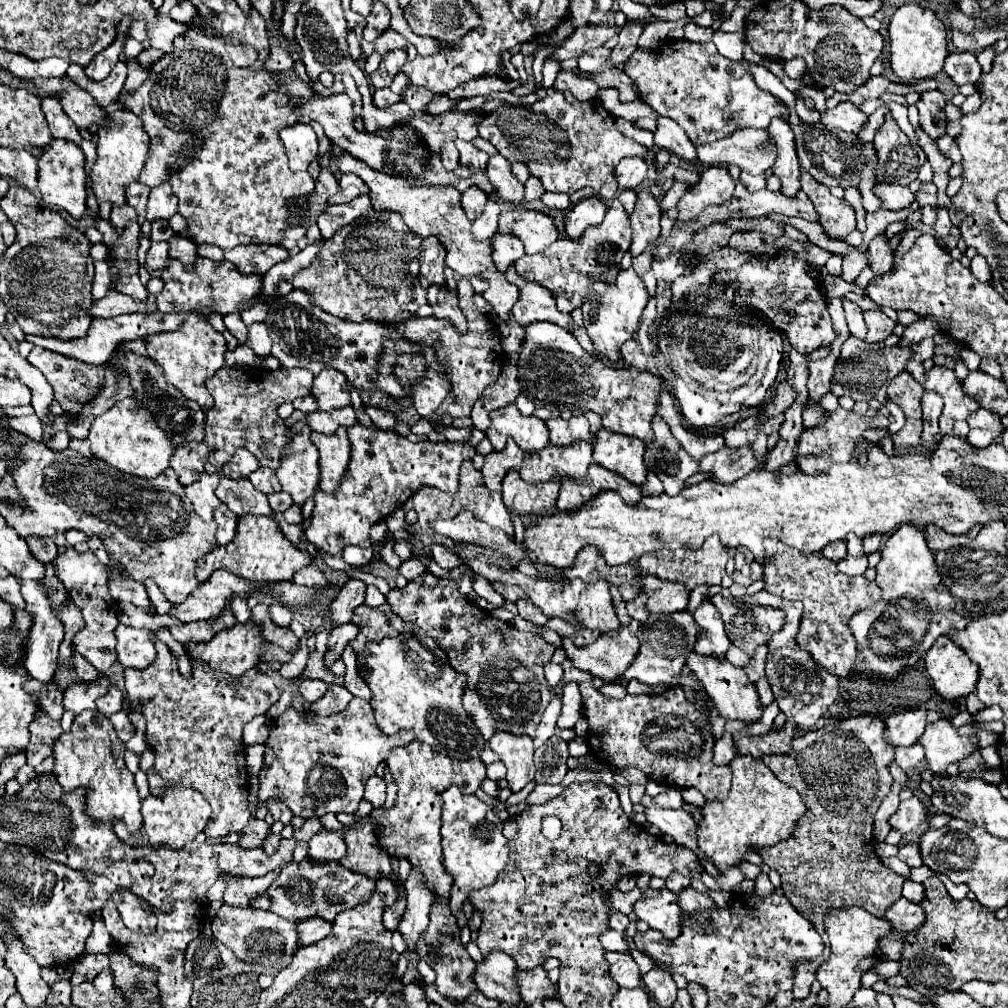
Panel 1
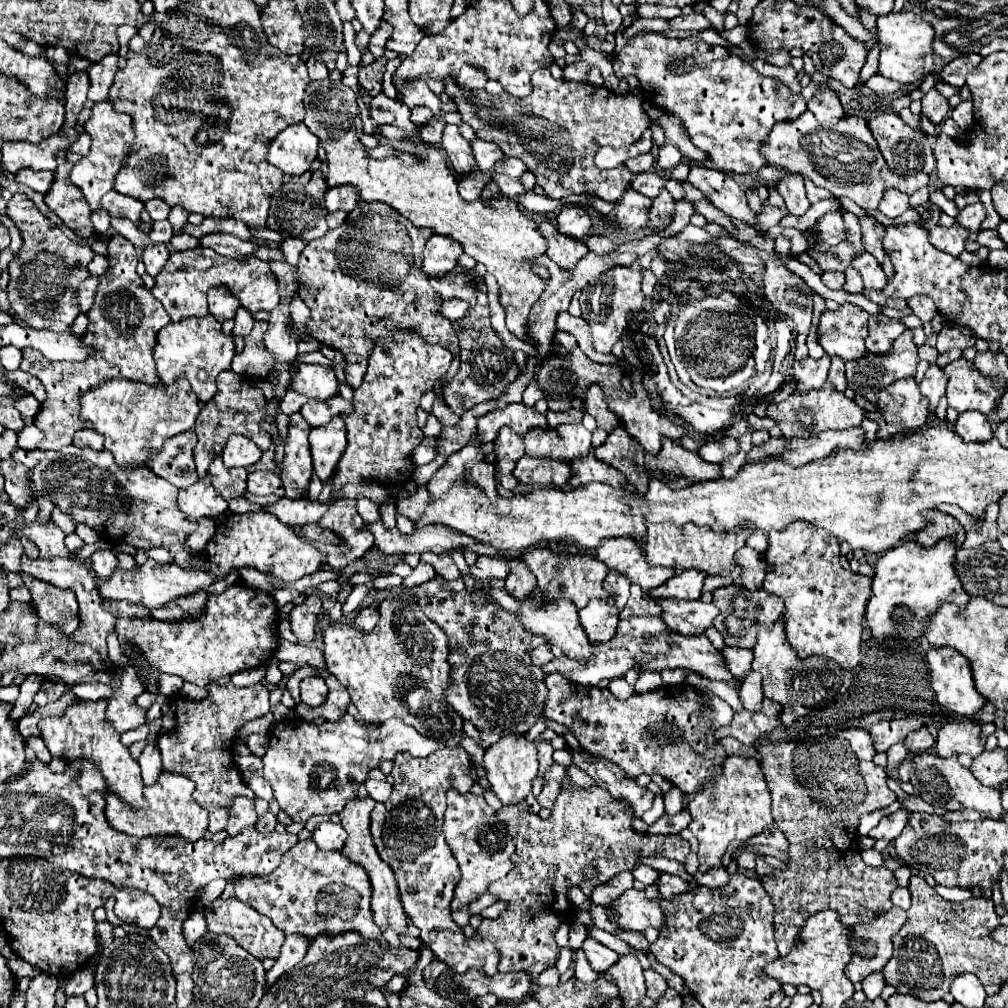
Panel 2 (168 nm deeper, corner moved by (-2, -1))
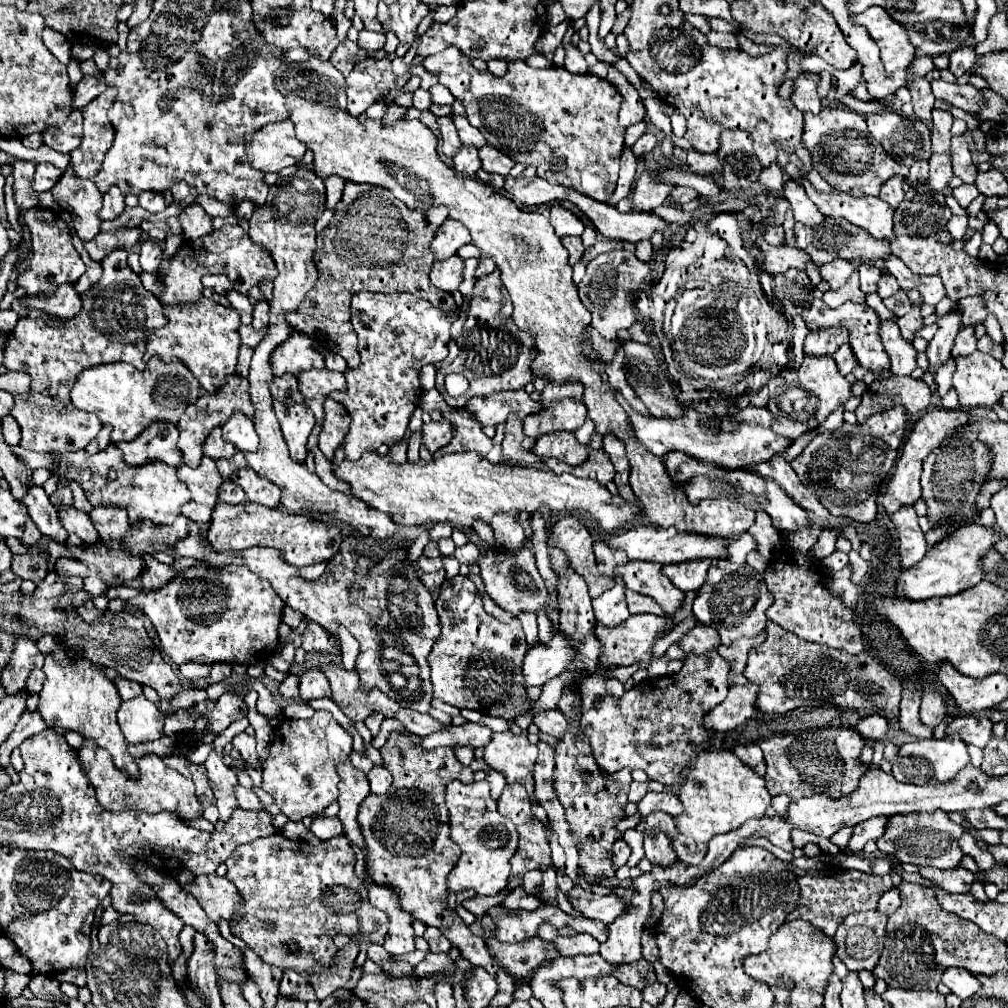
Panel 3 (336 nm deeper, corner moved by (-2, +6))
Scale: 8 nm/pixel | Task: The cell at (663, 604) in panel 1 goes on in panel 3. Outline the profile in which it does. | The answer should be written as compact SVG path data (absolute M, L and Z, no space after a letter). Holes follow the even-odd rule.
M694 559L694 561L662 567L662 575L666 575L678 589L692 591L702 587L708 569L710 569L710 559Z

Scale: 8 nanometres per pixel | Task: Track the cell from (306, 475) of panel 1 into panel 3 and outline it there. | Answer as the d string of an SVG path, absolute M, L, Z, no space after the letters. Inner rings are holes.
M274 401L274 413L282 425L282 433L288 443L292 459L304 463L308 455L308 447L306 447L308 435L316 425L314 413L306 405L294 401Z

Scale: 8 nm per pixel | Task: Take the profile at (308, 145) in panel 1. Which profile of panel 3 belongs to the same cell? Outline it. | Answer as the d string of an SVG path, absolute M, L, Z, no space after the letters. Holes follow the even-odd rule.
M290 119L282 123L264 125L252 139L250 163L260 171L282 171L296 165L308 151L304 141L294 137L294 123Z

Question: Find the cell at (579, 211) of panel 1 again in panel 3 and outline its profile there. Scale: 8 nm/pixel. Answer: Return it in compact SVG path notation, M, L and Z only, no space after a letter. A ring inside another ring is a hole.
M554 205L550 209L550 223L556 229L556 235L582 235L584 231L584 223L578 215L574 215L572 211L564 209L562 205Z

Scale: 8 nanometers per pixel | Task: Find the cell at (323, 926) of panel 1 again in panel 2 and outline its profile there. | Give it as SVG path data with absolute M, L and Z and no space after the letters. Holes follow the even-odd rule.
M288 934L274 966L270 970L266 970L266 988L270 988L282 974L286 974L290 968L294 968L306 956L306 950L308 950L306 938L302 938L298 934Z

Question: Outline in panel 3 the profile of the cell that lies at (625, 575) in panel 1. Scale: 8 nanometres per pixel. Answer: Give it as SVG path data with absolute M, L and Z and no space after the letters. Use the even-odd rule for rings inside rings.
M632 527L626 533L614 535L608 539L608 547L610 549L622 549L626 551L630 561L652 561L652 563L660 563L660 565L674 565L674 563L684 563L688 559L722 559L726 557L726 539L714 539L714 537L706 537L706 535L678 535L678 531L674 531L672 527L662 531L656 527Z

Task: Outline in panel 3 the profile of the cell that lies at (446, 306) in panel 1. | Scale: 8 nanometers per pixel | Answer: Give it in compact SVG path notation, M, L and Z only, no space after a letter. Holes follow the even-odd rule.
M454 255L450 259L436 261L430 271L430 281L440 291L448 291L448 293L456 291L462 281L462 259Z

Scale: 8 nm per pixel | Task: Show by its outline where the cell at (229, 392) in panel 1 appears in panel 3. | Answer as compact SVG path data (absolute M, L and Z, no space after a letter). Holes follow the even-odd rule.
M228 375L224 385L218 391L206 393L198 401L190 403L190 407L186 409L186 415L182 415L182 419L178 423L178 431L180 431L178 443L182 447L182 455L184 455L188 467L198 467L200 465L202 447L204 447L204 441L210 435L210 431L214 427L222 427L230 419L230 415L236 413L236 411L242 411L250 419L254 417L254 405L252 405L250 393L248 393L248 379L244 379L240 375Z

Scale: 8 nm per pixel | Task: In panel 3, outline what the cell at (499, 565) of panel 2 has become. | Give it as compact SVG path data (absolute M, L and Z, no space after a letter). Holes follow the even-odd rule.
M466 543L464 547L458 547L454 553L452 553L460 563L466 563L466 565L474 565L480 561L482 553L480 549L474 545L474 543Z

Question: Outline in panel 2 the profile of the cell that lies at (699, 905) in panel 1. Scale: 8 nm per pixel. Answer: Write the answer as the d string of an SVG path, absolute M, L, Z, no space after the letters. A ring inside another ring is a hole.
M660 872L658 876L658 888L660 888L660 894L662 898L674 898L676 894L682 894L682 892L688 892L688 882L680 876L674 876L674 874L666 874L666 872Z

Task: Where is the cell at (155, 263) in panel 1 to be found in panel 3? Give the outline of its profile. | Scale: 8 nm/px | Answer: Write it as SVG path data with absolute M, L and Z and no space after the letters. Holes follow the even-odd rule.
M146 239L142 241L142 247L140 247L140 265L144 271L148 273L156 273L158 267L160 267L160 261L162 261L162 247L158 241L152 241L152 239Z

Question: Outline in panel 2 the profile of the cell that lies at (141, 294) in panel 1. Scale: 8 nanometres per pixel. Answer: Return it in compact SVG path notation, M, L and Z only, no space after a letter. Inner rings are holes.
M112 266L104 276L100 276L100 284L96 290L96 298L92 308L88 310L88 328L82 338L86 338L86 346L94 346L98 354L88 358L86 362L50 362L42 358L38 350L22 350L24 372L36 376L44 390L46 402L42 402L40 412L34 424L44 432L44 442L38 444L40 450L60 450L72 444L74 432L82 428L92 429L89 421L80 422L80 396L90 390L90 386L102 384L112 378L128 378L140 380L146 384L158 384L156 366L152 360L156 334L170 322L170 316L162 308L162 304L148 292L142 280L112 280Z

